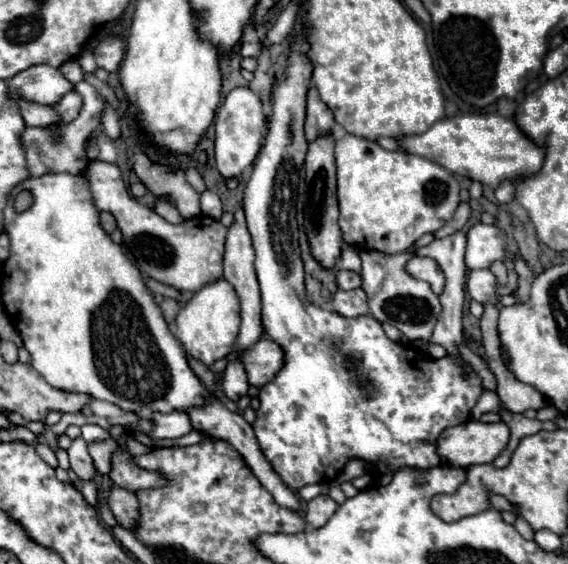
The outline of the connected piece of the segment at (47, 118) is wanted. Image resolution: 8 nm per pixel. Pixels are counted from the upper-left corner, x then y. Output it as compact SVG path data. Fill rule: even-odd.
M19 100L19 110L21 110L21 116L23 116L27 126L49 128L49 126L61 122L59 112L55 108L51 108L51 106L47 108L47 106L41 106L41 104L35 104L35 102Z

